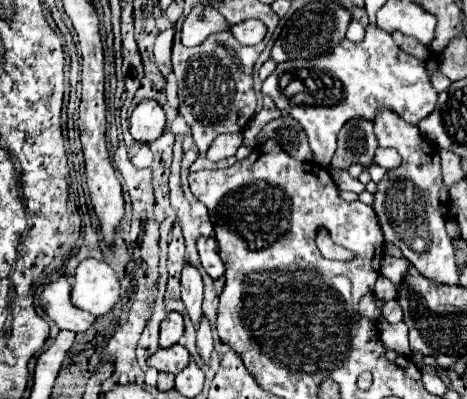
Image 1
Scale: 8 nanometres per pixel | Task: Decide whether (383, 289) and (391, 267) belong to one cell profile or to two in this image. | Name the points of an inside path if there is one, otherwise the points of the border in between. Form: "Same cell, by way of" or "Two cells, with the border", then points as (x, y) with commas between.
Two cells, with the border (380, 275), (389, 278), (394, 288)

